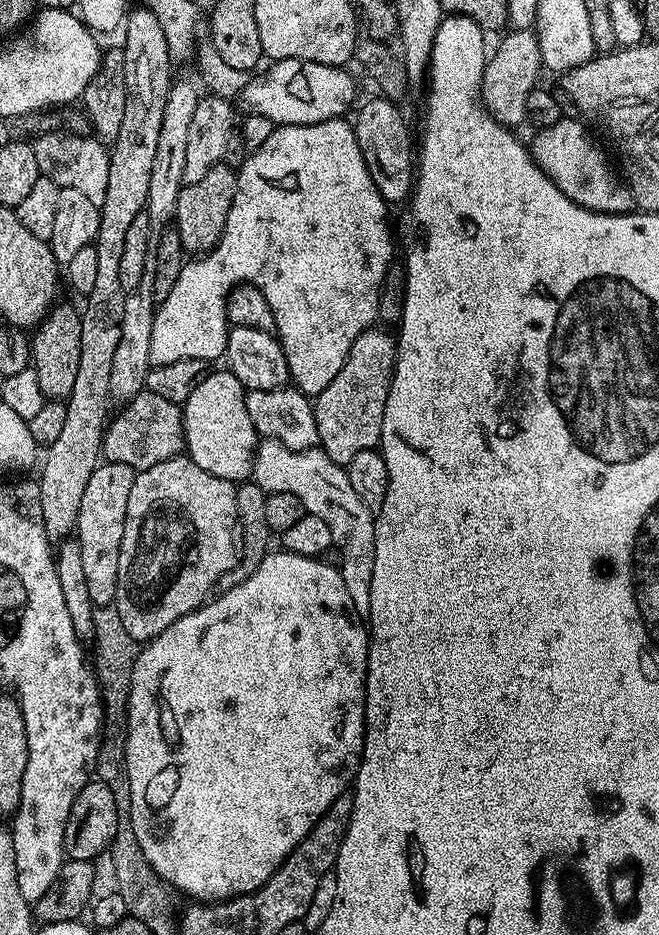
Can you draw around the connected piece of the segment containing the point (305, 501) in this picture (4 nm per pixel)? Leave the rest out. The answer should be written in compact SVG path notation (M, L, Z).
M261 439L252 460L251 479L265 492L289 492L302 502L305 513L322 518L330 526L333 545L340 547L338 567L346 591L350 594L352 608L367 610L370 606L370 574L374 574L374 530L376 522L373 509L367 508L350 486L347 471L334 463L319 447L304 452L290 450L282 442Z

